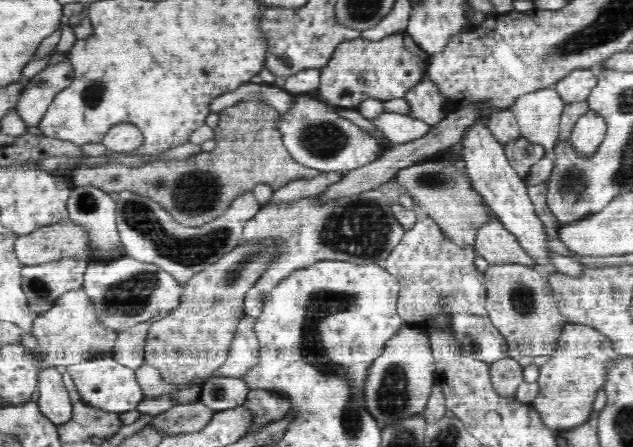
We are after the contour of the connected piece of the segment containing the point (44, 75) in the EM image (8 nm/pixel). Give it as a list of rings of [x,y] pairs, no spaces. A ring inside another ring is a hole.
[[[68,60],[48,64],[23,85],[16,103],[17,113],[27,125],[37,124],[52,104],[56,94],[67,88],[73,80],[73,66]]]

